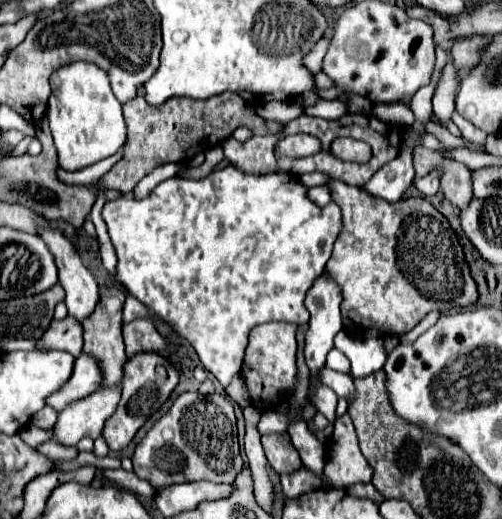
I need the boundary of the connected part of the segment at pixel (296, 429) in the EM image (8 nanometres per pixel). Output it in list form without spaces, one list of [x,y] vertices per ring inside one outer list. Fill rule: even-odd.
[[[294,419],[290,423],[290,427],[288,427],[288,433],[292,435],[292,443],[298,449],[302,463],[324,479],[324,487],[330,487],[326,483],[326,477],[322,475],[322,467],[324,467],[324,445],[308,431],[306,421],[296,421]]]

